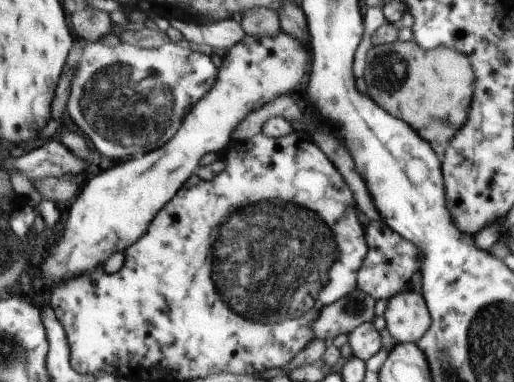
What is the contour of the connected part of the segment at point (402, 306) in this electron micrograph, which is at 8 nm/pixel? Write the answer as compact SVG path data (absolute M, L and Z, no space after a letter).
M412 290L392 296L383 316L385 328L396 344L420 341L433 325L433 315L424 295Z

